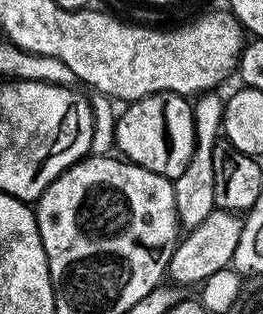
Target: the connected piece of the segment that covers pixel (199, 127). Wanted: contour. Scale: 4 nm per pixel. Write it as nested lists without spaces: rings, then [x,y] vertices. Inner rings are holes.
[[[207,93],[197,96],[192,103],[194,109],[194,152],[192,161],[188,161],[188,169],[180,173],[172,182],[174,196],[176,197],[176,209],[178,210],[178,222],[183,228],[189,229],[200,225],[208,213],[215,211],[216,201],[216,173],[212,169],[212,151],[220,141],[222,135],[222,114],[226,108],[223,96],[218,93]]]

